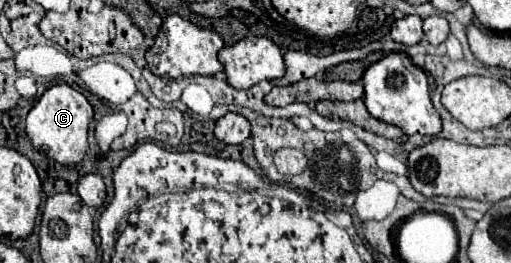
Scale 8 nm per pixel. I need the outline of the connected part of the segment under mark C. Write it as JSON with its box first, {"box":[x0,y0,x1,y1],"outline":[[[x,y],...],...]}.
{"box":[25,84,93,164],"outline":[[[55,84],[51,86],[41,100],[31,108],[31,112],[25,118],[25,132],[31,140],[31,144],[41,150],[47,148],[45,154],[59,162],[59,164],[79,164],[87,154],[87,130],[93,120],[93,108],[89,100],[73,90],[69,84]]]}

